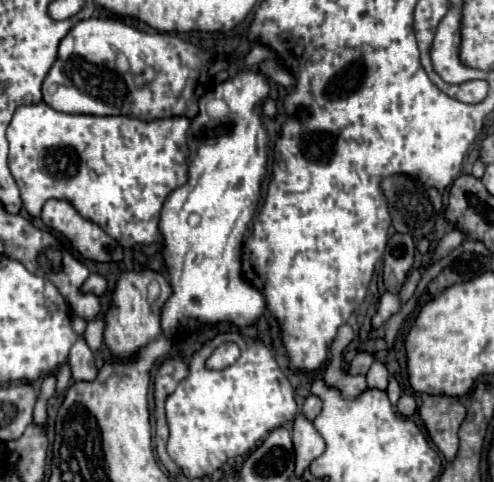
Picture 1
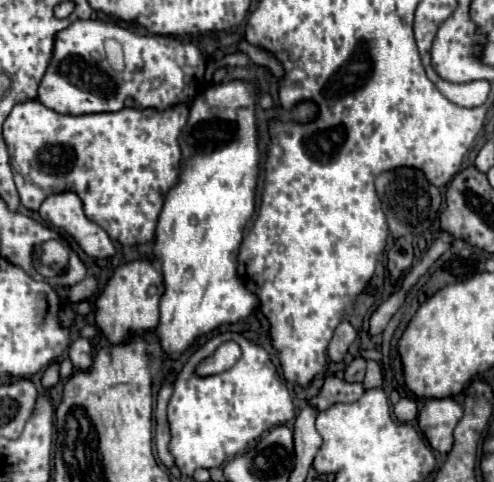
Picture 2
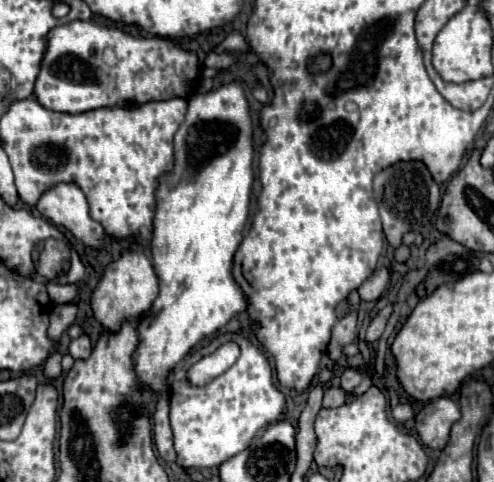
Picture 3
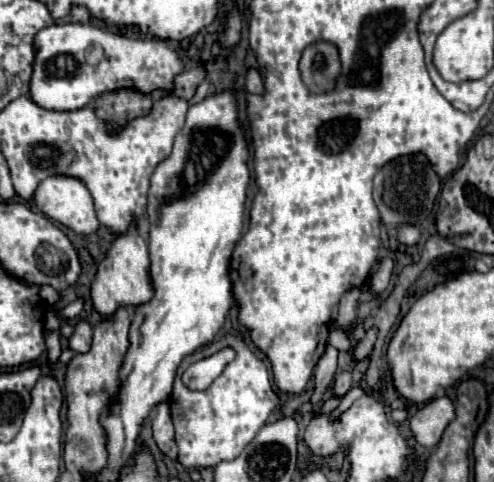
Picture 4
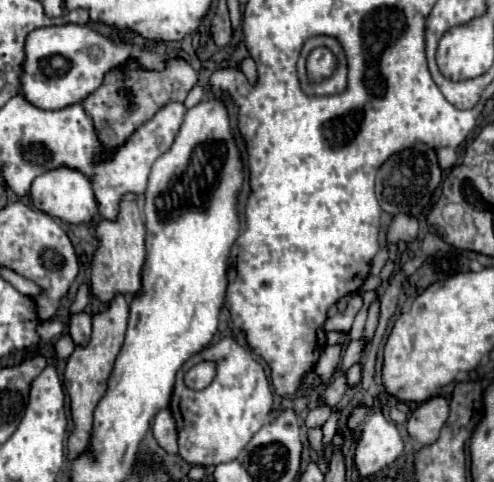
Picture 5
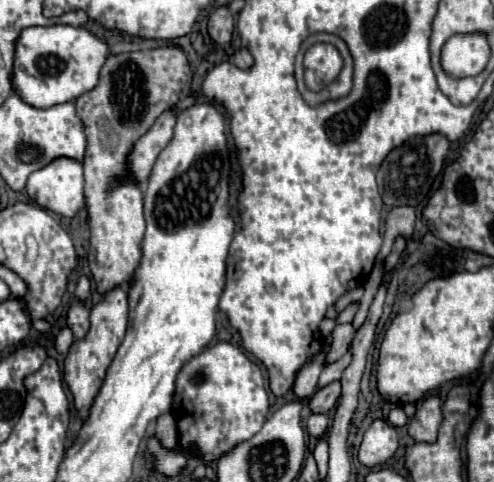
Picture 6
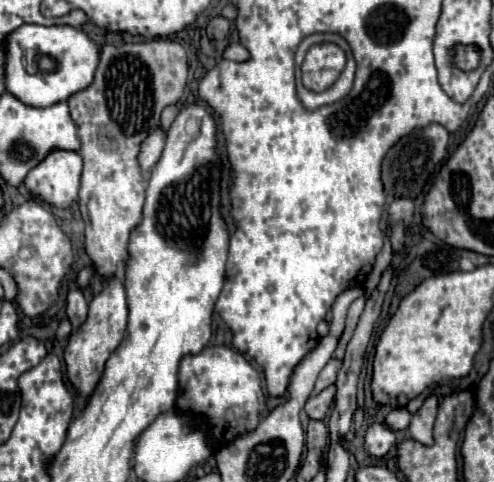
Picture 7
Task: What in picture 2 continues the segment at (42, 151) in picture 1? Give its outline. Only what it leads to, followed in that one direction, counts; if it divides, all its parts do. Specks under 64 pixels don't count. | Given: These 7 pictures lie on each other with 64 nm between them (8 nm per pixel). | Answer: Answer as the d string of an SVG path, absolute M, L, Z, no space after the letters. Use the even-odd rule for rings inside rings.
M38 100L20 102L12 108L4 120L4 142L10 154L10 166L14 172L14 182L20 194L20 202L28 210L38 210L40 202L56 192L74 190L82 202L86 216L100 224L112 240L124 246L144 244L154 238L156 220L162 208L164 194L178 182L178 162L180 146L178 136L188 118L188 106L176 104L176 108L156 110L156 108L122 108L120 112L100 112L100 114L58 114Z

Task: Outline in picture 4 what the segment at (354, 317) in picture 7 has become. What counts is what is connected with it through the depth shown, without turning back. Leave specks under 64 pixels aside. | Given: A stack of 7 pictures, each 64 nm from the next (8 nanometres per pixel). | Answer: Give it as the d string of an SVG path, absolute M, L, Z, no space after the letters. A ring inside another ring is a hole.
M328 346L326 352L322 354L318 366L316 366L316 372L314 372L314 382L316 382L316 390L314 390L314 396L312 396L314 404L320 402L322 394L332 384L332 378L334 378L334 372L336 372L336 364L338 364L338 350L334 346Z

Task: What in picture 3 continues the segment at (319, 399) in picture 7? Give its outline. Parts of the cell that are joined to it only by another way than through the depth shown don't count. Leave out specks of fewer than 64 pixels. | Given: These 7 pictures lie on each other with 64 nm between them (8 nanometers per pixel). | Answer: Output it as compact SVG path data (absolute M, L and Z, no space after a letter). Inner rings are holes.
M346 368L342 372L342 376L340 376L340 388L344 392L350 392L352 388L356 388L360 384L360 380L362 380L362 376L360 376L360 372L356 368Z

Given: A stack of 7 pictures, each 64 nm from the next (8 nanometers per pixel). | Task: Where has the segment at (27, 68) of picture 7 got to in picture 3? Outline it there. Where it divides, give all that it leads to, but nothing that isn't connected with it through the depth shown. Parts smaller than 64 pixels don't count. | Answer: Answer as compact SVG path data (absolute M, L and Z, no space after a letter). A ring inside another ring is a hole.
M76 20L48 32L48 48L40 64L34 96L48 110L80 114L104 106L122 106L126 102L146 104L174 96L188 98L188 84L198 74L200 64L196 54L176 48L168 38L134 37L118 28ZM108 46L116 52L116 66L106 66L102 56L98 56Z

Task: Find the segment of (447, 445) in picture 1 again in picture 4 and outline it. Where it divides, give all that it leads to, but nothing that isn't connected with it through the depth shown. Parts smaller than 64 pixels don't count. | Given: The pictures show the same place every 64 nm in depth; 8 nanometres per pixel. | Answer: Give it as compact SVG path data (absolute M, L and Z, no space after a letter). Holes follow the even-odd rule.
M446 396L434 398L412 414L410 430L418 444L422 444L426 448L434 448L440 442L444 428L452 422L454 416L456 416L456 412L454 412L450 398L446 398Z

